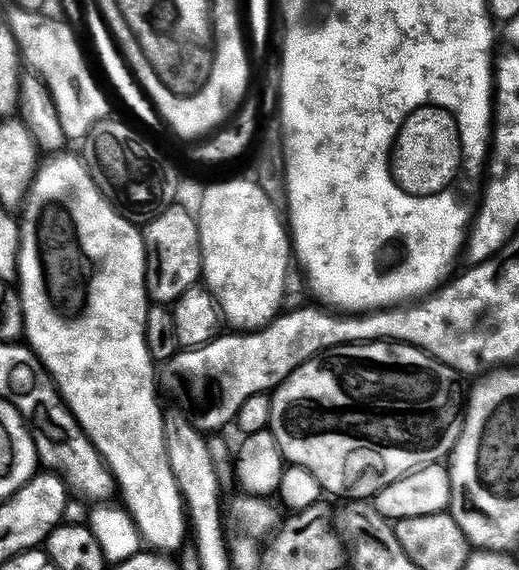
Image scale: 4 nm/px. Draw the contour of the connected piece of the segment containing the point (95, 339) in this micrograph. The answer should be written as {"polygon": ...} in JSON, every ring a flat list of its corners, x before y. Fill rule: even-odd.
{"polygon":[[55,154,50,157,51,160,40,167,38,174,35,176,35,181,33,186,29,190,27,195,27,202,23,205,21,209,21,223,19,226,19,250,20,253,26,254,26,252,35,252,35,257,32,260,25,260,25,258,19,260,19,275,17,277,17,287,19,290,19,297,23,300,23,305,25,306,25,326,27,331,25,333,26,343,29,345,32,352,39,357,41,363,43,363,44,368,46,368,47,373,51,375,51,379,54,380,56,388,59,389,59,395,62,396,64,404,66,404,69,411,75,415,75,421,81,425,83,432,87,437,93,442,93,446,97,451,99,451,100,456,103,458,103,463,106,464,107,468,110,470,111,475,114,477,118,495,121,497,123,495,122,503,125,505,128,512,135,520,135,525,139,527,139,534,142,543,146,545,148,549,154,550,159,554,167,554,163,552,175,552,183,543,188,543,189,540,189,517,187,514,186,507,183,503,183,495,181,490,177,486,177,478,173,478,173,466,169,466,169,454,167,453,167,447,165,446,165,426,163,425,163,413,165,411,164,405,159,405,159,392,155,389,155,367,157,367,156,361,152,359,150,346,147,344,147,332,148,332,148,319,152,315,151,308,153,309,152,301,147,295,147,242,144,233,140,231,135,224,131,222,126,215,122,216,109,201,103,197,104,189,100,185,96,184,95,177,88,165,83,164,75,156,67,156,68,154]]}

